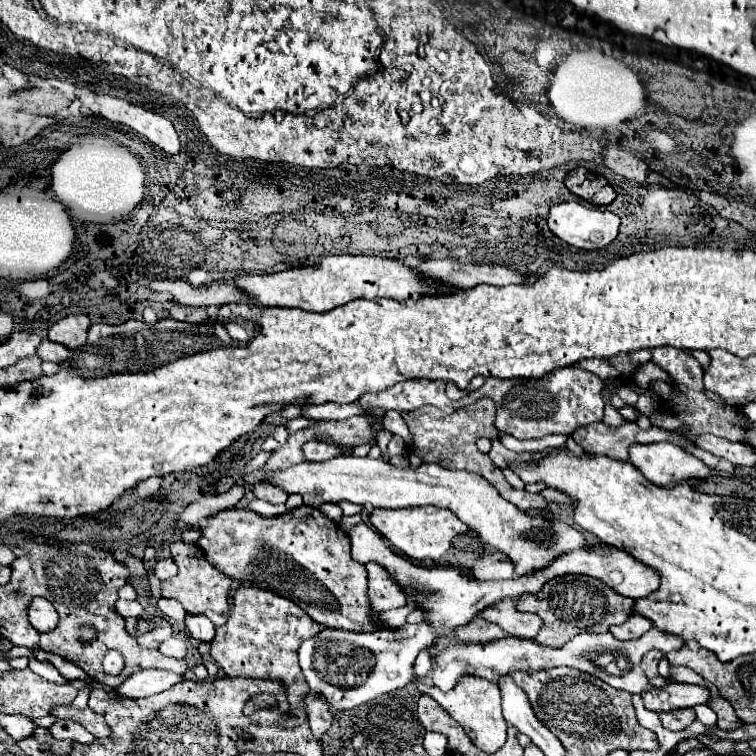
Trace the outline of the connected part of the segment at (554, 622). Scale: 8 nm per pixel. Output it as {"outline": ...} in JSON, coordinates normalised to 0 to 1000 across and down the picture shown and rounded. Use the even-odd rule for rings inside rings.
{"outline":[[[739,762],[726,767],[710,786],[692,786],[684,804],[689,810],[713,812],[721,825],[708,847],[737,857],[769,836],[803,836],[806,828],[824,825],[829,820],[829,810],[837,804],[837,794],[819,788],[811,778],[779,762]]]}

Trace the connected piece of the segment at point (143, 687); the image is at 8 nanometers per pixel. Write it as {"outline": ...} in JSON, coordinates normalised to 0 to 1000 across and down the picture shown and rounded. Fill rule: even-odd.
{"outline":[[[213,884],[205,886],[184,886],[173,892],[160,907],[152,910],[152,918],[173,921],[173,923],[187,923],[187,921],[205,921],[210,915],[224,913],[226,907],[242,902],[245,897]]]}

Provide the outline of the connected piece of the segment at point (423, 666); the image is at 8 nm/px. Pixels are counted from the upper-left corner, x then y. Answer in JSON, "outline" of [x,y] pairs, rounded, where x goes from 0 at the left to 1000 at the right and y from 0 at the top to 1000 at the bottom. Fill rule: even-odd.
{"outline":[[[562,860],[562,862],[557,862],[554,868],[552,868],[552,873],[549,873],[549,878],[546,878],[546,886],[549,886],[549,894],[562,894],[562,892],[567,892],[570,889],[570,862],[567,860]]]}

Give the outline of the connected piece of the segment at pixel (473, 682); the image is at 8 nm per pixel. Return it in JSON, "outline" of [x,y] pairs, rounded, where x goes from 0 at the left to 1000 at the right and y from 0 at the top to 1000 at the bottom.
{"outline":[[[615,894],[615,897],[607,899],[607,905],[597,915],[585,915],[577,907],[566,909],[558,906],[554,901],[550,902],[550,907],[556,915],[573,921],[586,934],[586,939],[591,939],[615,963],[618,974],[623,976],[623,981],[634,992],[639,992],[644,997],[652,997],[668,984],[668,979],[671,979],[671,955],[663,944],[663,915],[647,899],[628,897],[628,894]]]}

